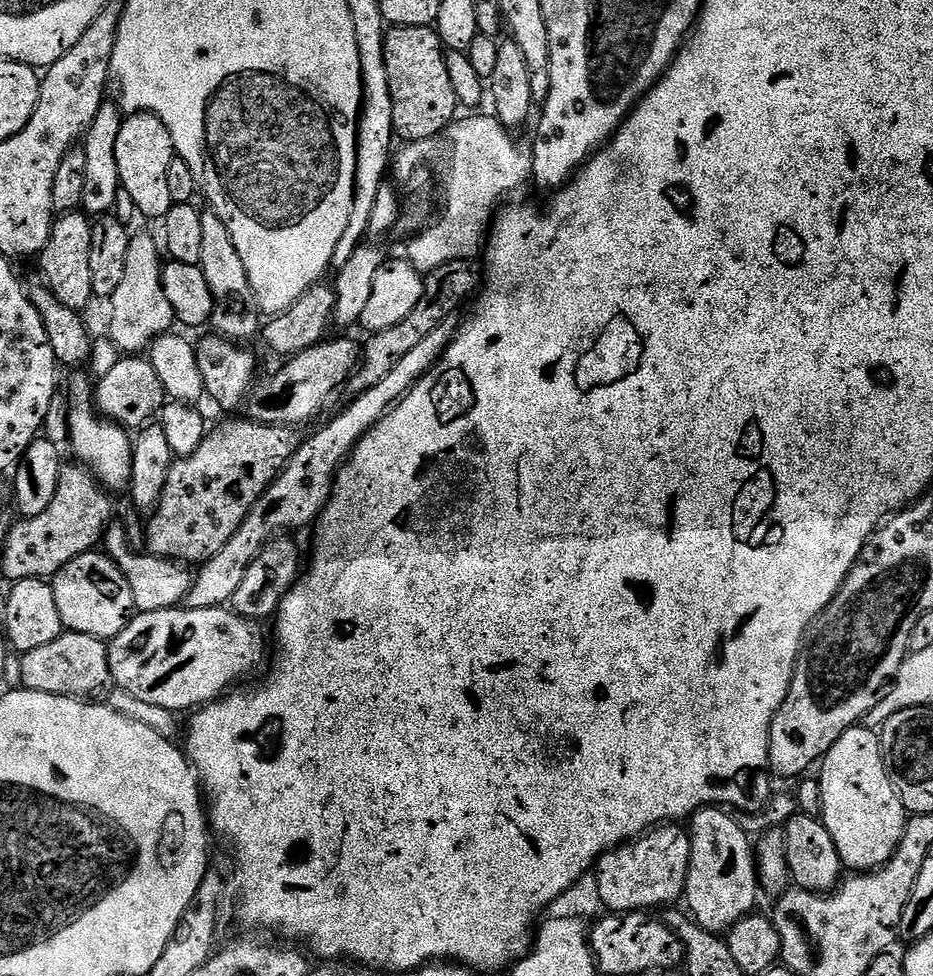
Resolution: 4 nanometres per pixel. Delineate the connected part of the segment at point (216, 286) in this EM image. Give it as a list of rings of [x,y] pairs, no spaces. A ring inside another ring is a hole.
[[[211,210],[201,211],[202,218],[202,258],[200,269],[206,278],[206,286],[210,286],[212,295],[212,318],[210,328],[217,336],[233,342],[248,342],[252,335],[262,328],[262,313],[258,306],[258,298],[254,294],[254,286],[250,286],[250,278],[246,274],[246,266],[242,266],[242,258],[238,258],[238,249],[234,246],[234,238],[230,238],[230,230],[226,230],[218,214]]]

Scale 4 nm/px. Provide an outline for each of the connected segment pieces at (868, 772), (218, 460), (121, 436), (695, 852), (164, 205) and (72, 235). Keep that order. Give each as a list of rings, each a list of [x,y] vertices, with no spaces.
[[[863,726],[846,730],[824,755],[818,779],[822,819],[826,830],[830,830],[830,838],[834,838],[834,846],[838,846],[845,869],[856,874],[872,874],[883,868],[904,837],[906,813],[888,776],[879,735]]]
[[[243,418],[244,420],[228,420],[225,424],[220,424],[216,429],[209,431],[205,435],[204,441],[198,446],[198,450],[194,450],[194,454],[189,456],[181,456],[173,463],[170,474],[166,478],[166,486],[162,490],[162,498],[160,503],[156,505],[151,513],[152,521],[148,524],[148,548],[147,551],[153,556],[163,556],[165,560],[178,560],[187,562],[192,566],[205,564],[210,558],[214,558],[214,554],[218,554],[218,550],[222,550],[222,546],[226,546],[226,542],[230,542],[230,538],[234,538],[234,534],[238,530],[238,526],[242,526],[242,522],[250,514],[250,510],[258,502],[258,498],[262,498],[262,494],[270,485],[280,476],[280,471],[292,461],[292,455],[298,447],[298,439],[291,427],[277,426],[274,424],[261,424],[255,418]]]
[[[76,380],[72,384],[72,409],[68,412],[68,432],[72,435],[72,452],[77,461],[86,468],[91,468],[96,479],[108,489],[109,493],[117,494],[129,487],[132,482],[132,442],[129,429],[122,428],[113,420],[98,414],[93,403],[94,392],[84,380]]]
[[[709,806],[701,808],[690,820],[692,853],[682,900],[688,903],[687,911],[698,926],[717,934],[727,933],[741,918],[753,915],[756,888],[758,892],[753,841],[748,841],[743,826],[731,814],[723,807]]]
[[[133,112],[124,116],[124,125],[118,130],[118,146],[116,147],[118,158],[118,174],[120,186],[125,197],[132,199],[132,204],[144,216],[156,222],[163,221],[165,214],[173,206],[170,198],[170,189],[166,183],[166,173],[170,171],[170,162],[177,159],[176,148],[170,138],[170,130],[158,119],[153,112]]]
[[[83,211],[65,212],[55,217],[48,244],[38,257],[44,271],[43,283],[60,302],[77,310],[84,310],[93,299],[90,274],[90,242],[93,221]]]

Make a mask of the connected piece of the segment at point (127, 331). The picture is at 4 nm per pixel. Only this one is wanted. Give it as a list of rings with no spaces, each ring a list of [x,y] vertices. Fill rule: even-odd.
[[[132,236],[130,250],[126,250],[126,271],[118,290],[110,298],[112,304],[112,321],[108,332],[112,340],[124,354],[140,354],[152,347],[157,336],[173,331],[177,323],[170,302],[166,302],[166,290],[162,286],[162,248],[152,236]],[[157,244],[157,245],[156,245]]]

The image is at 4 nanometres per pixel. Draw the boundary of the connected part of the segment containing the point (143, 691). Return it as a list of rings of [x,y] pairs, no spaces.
[[[177,606],[153,612],[136,612],[128,625],[108,644],[113,685],[126,694],[134,694],[150,706],[162,706],[177,714],[207,706],[223,697],[236,676],[248,676],[264,660],[264,632],[259,623],[237,616],[223,608]]]

